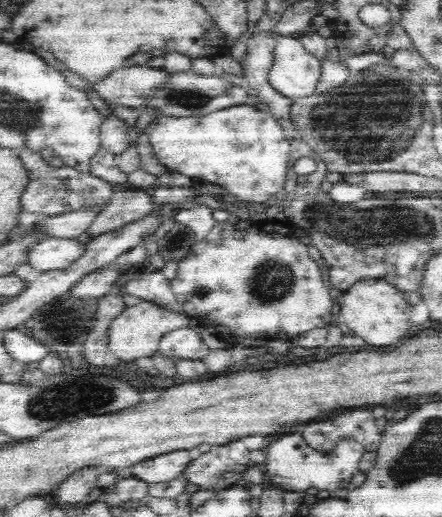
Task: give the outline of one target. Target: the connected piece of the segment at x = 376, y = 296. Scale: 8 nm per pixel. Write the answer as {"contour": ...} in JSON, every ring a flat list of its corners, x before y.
{"contour":[[373,279,373,281,361,281,349,287,349,291,343,293,341,301,341,321,367,345,371,347,397,347,399,341,407,339,409,331,409,313,411,305,407,303,407,293,395,289,389,281]]}

